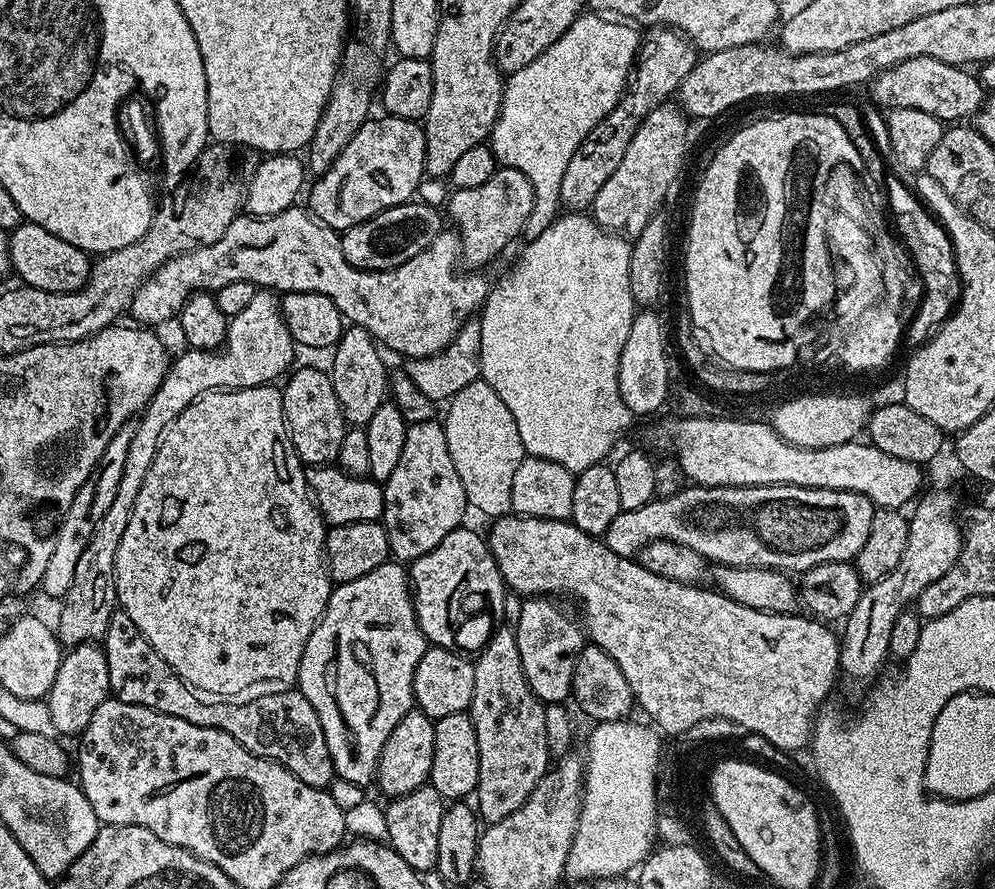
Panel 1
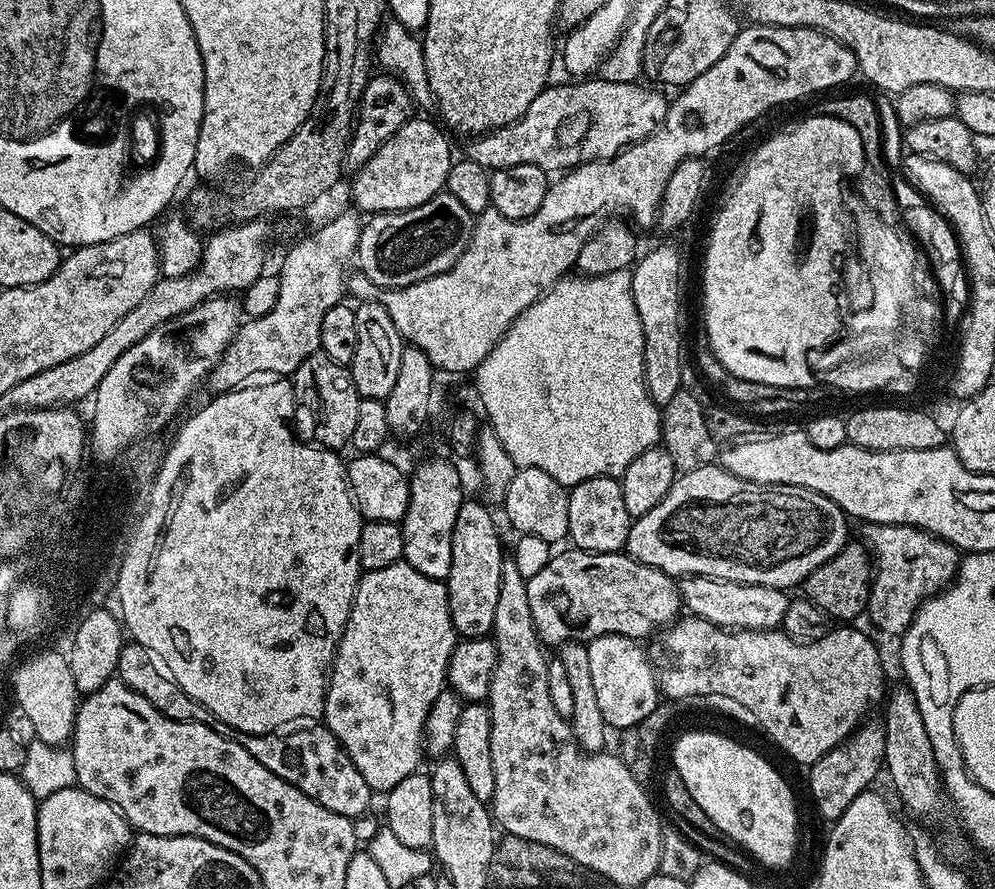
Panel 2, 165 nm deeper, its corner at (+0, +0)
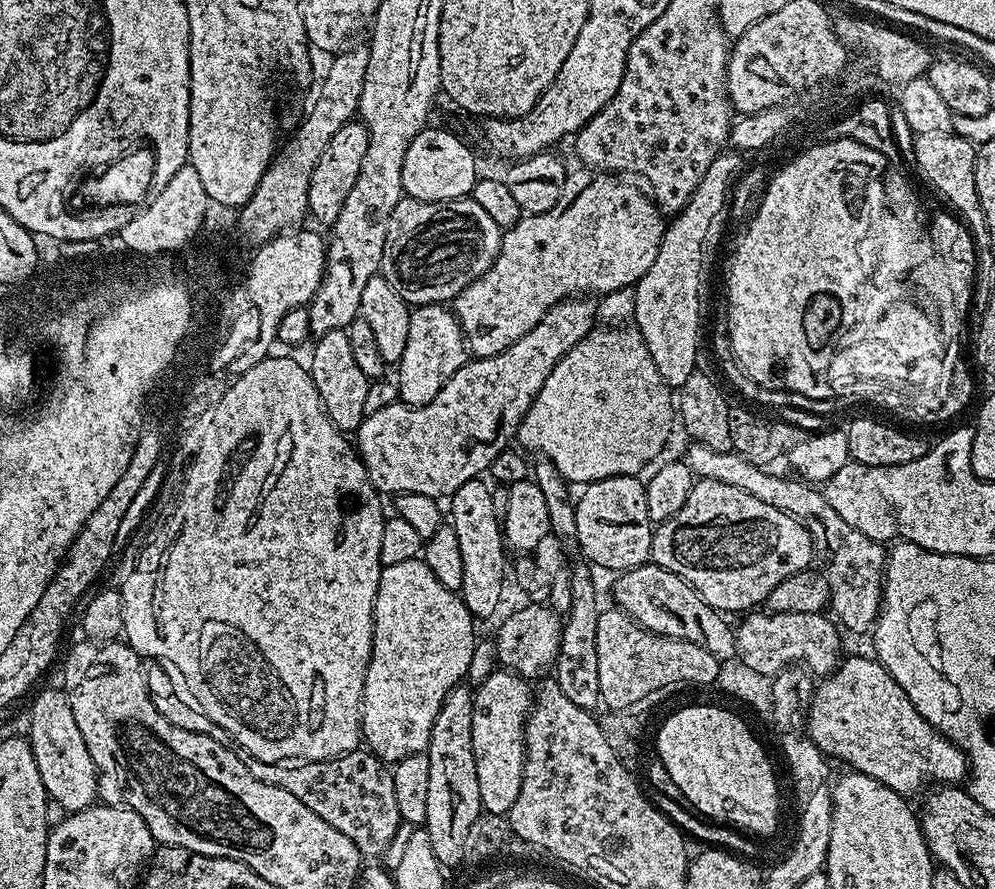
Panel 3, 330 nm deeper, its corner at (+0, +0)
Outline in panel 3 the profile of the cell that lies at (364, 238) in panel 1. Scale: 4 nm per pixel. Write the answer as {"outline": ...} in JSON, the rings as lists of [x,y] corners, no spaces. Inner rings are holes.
{"outline":[[[401,198],[398,206],[394,206],[394,214],[390,214],[379,275],[384,276],[410,306],[452,302],[494,262],[500,249],[501,235],[498,222],[494,222],[494,218],[490,218],[490,214],[486,214],[486,210],[482,210],[482,206],[471,198],[442,202]]]}

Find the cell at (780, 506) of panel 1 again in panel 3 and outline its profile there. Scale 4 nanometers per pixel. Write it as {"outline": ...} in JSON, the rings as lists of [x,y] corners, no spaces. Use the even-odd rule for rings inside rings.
{"outline":[[[697,479],[689,497],[683,503],[682,508],[668,520],[664,520],[655,525],[652,533],[652,554],[651,563],[664,567],[668,571],[672,571],[678,577],[685,580],[690,587],[693,587],[701,598],[712,608],[721,614],[729,614],[728,612],[747,613],[749,610],[755,609],[757,606],[763,605],[764,599],[770,594],[770,590],[774,590],[774,586],[778,586],[778,582],[782,582],[786,578],[790,578],[790,574],[795,572],[803,572],[809,567],[808,564],[812,560],[812,552],[814,556],[814,541],[812,535],[808,532],[808,527],[801,524],[796,517],[786,514],[782,510],[778,510],[778,506],[770,506],[770,502],[762,502],[762,498],[754,498],[754,494],[746,494],[746,490],[742,490],[738,486],[730,486],[726,482],[718,482],[717,480]]]}

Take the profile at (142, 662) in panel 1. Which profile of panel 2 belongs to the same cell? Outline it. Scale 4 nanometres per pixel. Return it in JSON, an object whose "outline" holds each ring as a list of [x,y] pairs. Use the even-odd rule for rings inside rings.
{"outline":[[[135,642],[125,643],[122,648],[116,666],[116,676],[130,690],[142,694],[142,698],[146,698],[146,702],[150,702],[150,706],[154,706],[154,710],[158,710],[166,718],[193,720],[195,724],[205,724],[218,734],[238,741],[245,750],[254,754],[254,758],[258,758],[258,762],[262,762],[262,766],[266,766],[266,770],[278,774],[278,778],[302,790],[302,794],[318,802],[318,806],[326,806],[326,810],[334,810],[334,814],[342,814],[349,818],[365,815],[371,809],[368,807],[374,799],[372,788],[366,786],[366,778],[358,774],[358,766],[350,762],[338,738],[334,738],[328,725],[319,719],[298,718],[286,725],[286,730],[270,732],[266,736],[251,736],[239,732],[238,729],[231,728],[226,722],[219,720],[210,710],[206,710],[206,706],[189,698],[186,690],[178,686],[174,673],[163,667],[149,648]]]}

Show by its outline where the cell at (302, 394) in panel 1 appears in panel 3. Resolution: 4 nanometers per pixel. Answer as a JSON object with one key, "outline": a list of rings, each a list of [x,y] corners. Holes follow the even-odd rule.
{"outline":[[[345,329],[330,330],[326,334],[315,337],[314,343],[316,349],[312,352],[310,371],[326,414],[332,419],[332,425],[339,432],[355,433],[365,417],[366,390],[370,383],[368,376],[362,374],[358,362],[354,362],[354,350],[350,350],[350,338]]]}

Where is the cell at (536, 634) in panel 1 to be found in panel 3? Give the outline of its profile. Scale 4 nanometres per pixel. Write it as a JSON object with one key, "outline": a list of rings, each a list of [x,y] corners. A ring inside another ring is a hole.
{"outline":[[[649,562],[619,573],[612,589],[613,596],[613,601],[648,632],[702,645],[719,661],[737,657],[735,631],[730,624],[728,626],[727,619],[709,606],[684,579],[664,567]]]}

